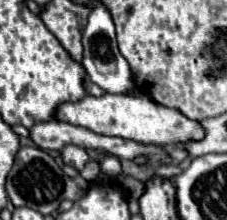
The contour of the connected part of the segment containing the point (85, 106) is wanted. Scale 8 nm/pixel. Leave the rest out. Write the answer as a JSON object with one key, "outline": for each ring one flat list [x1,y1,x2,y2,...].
{"outline":[[87,94,79,102,63,102,55,110,55,118,59,122,67,122,73,126,87,128,101,136,117,136,125,140,135,140,141,144,181,144,185,140,199,140,203,138,203,128,195,120,185,118,181,112,165,108,151,100,149,96,123,96,123,94,105,94,101,98,95,98]]}

